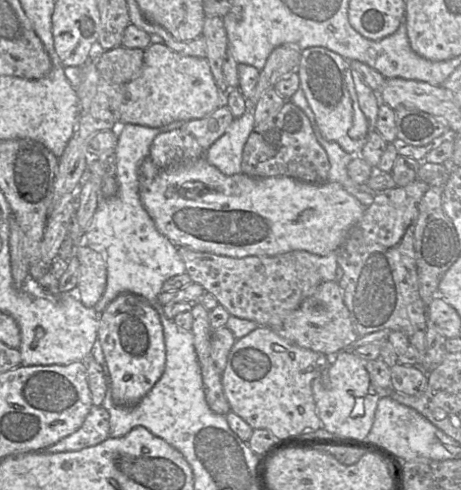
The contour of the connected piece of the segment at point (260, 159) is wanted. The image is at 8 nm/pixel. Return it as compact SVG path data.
M290 100L274 116L255 125L242 154L242 173L251 177L290 177L307 183L328 181L330 164L306 114Z

